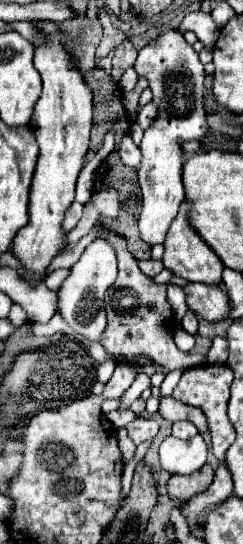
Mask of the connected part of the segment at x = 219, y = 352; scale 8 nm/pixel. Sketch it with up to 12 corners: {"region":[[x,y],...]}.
{"region":[[213,337],[207,353],[211,365],[227,363],[227,341]]}

